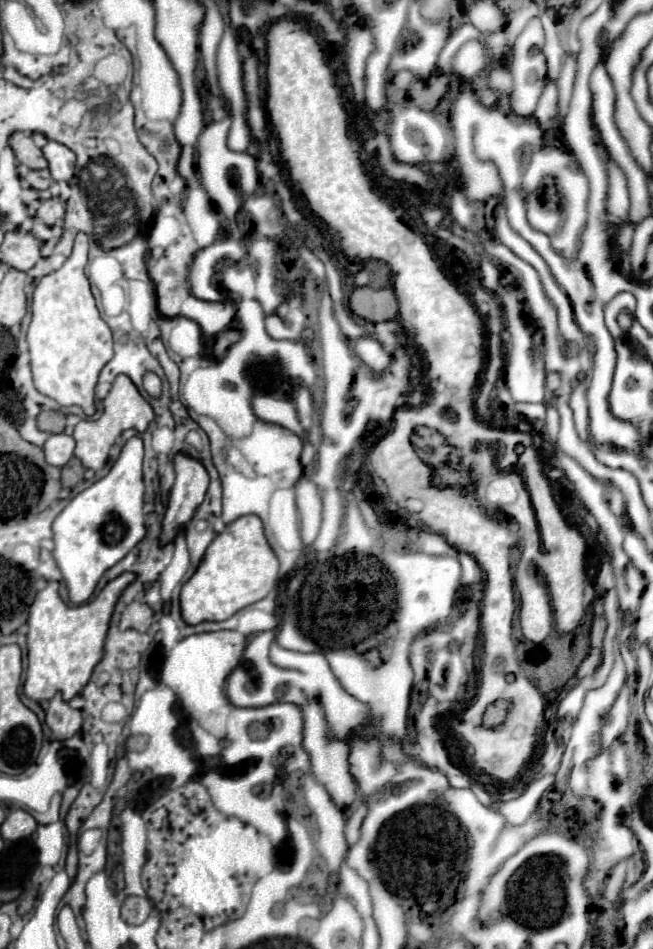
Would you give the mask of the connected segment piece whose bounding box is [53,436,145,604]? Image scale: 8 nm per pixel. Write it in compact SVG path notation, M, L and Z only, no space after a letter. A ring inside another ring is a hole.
M139 436L131 438L109 474L97 480L87 490L79 492L65 510L53 522L55 550L53 558L67 582L69 600L83 604L95 592L99 578L123 560L129 550L145 536L145 512L143 512L143 442Z

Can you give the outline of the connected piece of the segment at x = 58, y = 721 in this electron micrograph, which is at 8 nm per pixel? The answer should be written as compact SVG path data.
M57 694L51 702L49 702L49 708L47 708L47 726L51 728L53 736L57 740L67 740L71 738L73 734L77 734L81 730L81 724L83 724L83 716L81 716L81 710L75 710L71 708L63 698L61 694Z

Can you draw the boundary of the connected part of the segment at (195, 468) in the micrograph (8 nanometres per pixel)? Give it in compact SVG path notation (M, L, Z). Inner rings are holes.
M183 452L175 454L175 484L169 494L169 506L165 512L165 534L169 530L181 530L193 518L197 506L203 502L209 486L209 474L199 458L191 458Z

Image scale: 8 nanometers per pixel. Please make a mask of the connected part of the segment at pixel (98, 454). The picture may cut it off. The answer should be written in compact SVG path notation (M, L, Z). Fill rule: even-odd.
M123 374L115 378L107 398L103 400L103 406L105 406L105 410L99 420L81 420L73 432L73 438L77 442L75 456L83 462L85 468L91 468L91 470L99 470L105 466L109 448L115 444L115 440L121 436L123 430L135 428L137 432L145 432L147 426L151 424L151 420L155 418L151 404L139 394L137 386L131 382L131 378L127 378Z

